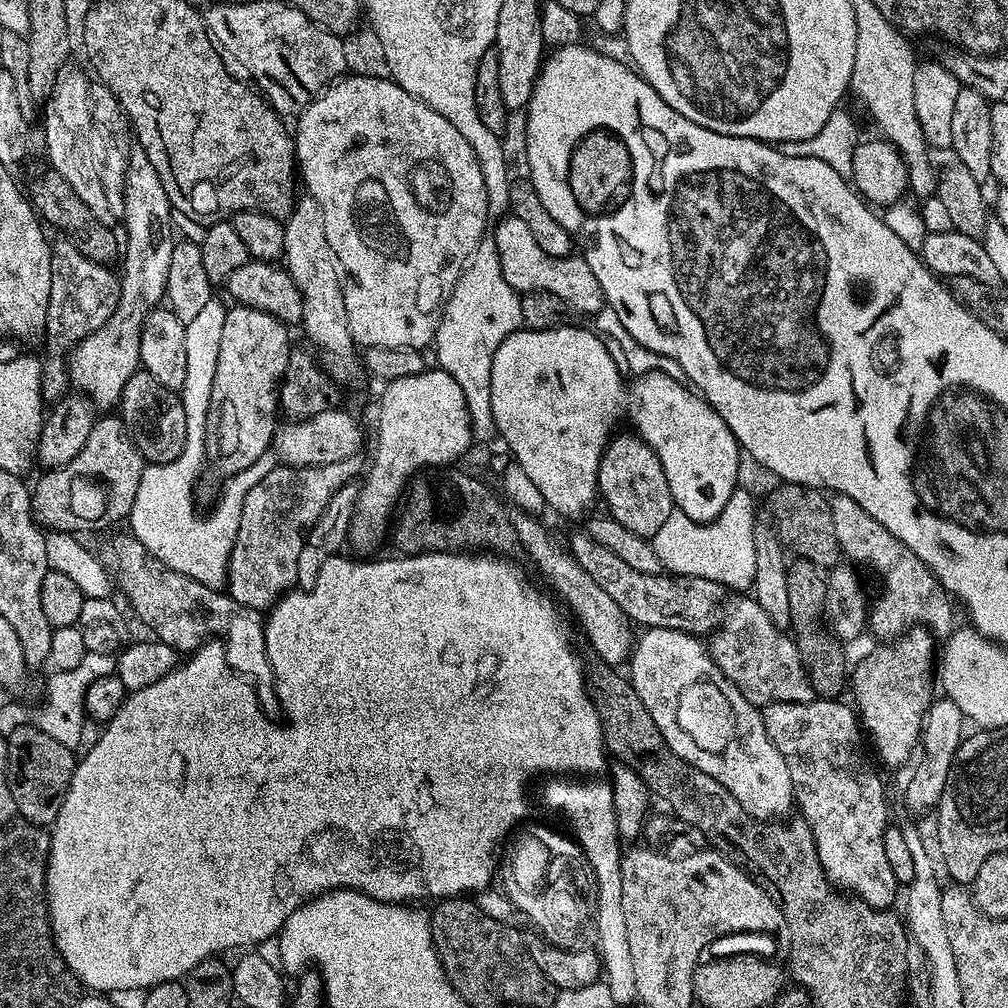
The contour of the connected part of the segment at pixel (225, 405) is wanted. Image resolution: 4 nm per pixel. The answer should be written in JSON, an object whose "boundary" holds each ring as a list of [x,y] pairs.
{"boundary":[[[237,303],[228,308],[226,326],[222,326],[222,342],[218,342],[218,370],[214,370],[214,390],[210,390],[208,411],[208,454],[209,461],[220,459],[228,463],[228,476],[246,470],[246,466],[261,463],[264,451],[272,448],[272,438],[278,427],[278,405],[280,402],[280,381],[294,347],[288,337],[289,325],[276,316],[248,305]]]}

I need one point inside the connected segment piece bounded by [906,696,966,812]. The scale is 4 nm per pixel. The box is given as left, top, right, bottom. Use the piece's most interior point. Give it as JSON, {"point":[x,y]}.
{"point":[943,729]}

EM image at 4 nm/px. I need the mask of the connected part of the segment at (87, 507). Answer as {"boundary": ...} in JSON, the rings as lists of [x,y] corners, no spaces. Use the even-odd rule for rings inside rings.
{"boundary":[[[104,414],[96,421],[90,430],[90,438],[86,438],[86,446],[78,450],[70,462],[61,468],[45,471],[44,477],[31,489],[32,517],[41,529],[53,532],[83,533],[83,528],[89,524],[92,528],[108,528],[111,524],[127,521],[134,506],[134,494],[138,494],[138,482],[142,482],[142,474],[146,467],[146,456],[138,445],[132,441],[128,428],[119,420],[116,414]]]}

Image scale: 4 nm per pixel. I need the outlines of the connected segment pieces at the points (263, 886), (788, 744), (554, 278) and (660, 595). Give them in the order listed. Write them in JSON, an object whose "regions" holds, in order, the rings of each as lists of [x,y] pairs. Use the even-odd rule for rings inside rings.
{"regions":[[[[422,552],[404,554],[399,558],[401,560],[376,560],[377,558],[351,558],[352,560],[347,560],[344,554],[334,555],[326,562],[322,562],[322,568],[318,570],[318,576],[312,588],[289,590],[271,608],[267,609],[264,620],[266,658],[272,667],[272,686],[276,689],[276,701],[280,703],[284,724],[275,724],[272,721],[275,719],[265,718],[263,715],[256,716],[258,701],[256,693],[252,690],[252,685],[247,682],[241,683],[241,688],[236,685],[238,683],[237,677],[224,659],[223,643],[219,639],[213,638],[205,640],[195,652],[191,653],[183,662],[178,663],[176,668],[160,681],[154,682],[152,686],[146,686],[145,689],[133,691],[125,699],[118,714],[114,714],[114,718],[103,725],[97,738],[97,744],[93,748],[87,749],[84,752],[85,756],[79,757],[74,770],[74,778],[70,782],[70,790],[66,794],[66,802],[62,802],[62,810],[58,814],[55,824],[50,828],[52,845],[48,851],[48,873],[44,879],[44,886],[48,902],[48,920],[52,924],[52,937],[56,948],[66,962],[68,969],[76,975],[77,980],[85,989],[88,988],[96,994],[111,994],[118,990],[130,990],[131,988],[147,990],[167,980],[180,980],[203,960],[211,960],[224,954],[220,952],[228,952],[231,948],[248,950],[263,943],[266,939],[275,937],[286,922],[288,915],[293,914],[308,901],[333,889],[352,889],[364,892],[369,898],[388,904],[416,902],[414,900],[419,896],[460,898],[465,894],[479,893],[491,885],[488,884],[491,880],[493,883],[494,857],[497,855],[496,843],[500,839],[503,841],[517,827],[515,824],[519,820],[525,819],[524,821],[527,821],[529,819],[529,817],[527,818],[528,808],[545,808],[546,811],[561,816],[568,823],[569,829],[567,828],[567,831],[571,833],[580,849],[586,854],[592,867],[592,873],[596,876],[595,916],[604,916],[604,941],[598,945],[598,948],[612,948],[612,932],[620,932],[620,916],[626,916],[626,910],[622,910],[622,866],[620,865],[622,841],[616,829],[610,764],[604,761],[604,756],[606,757],[604,731],[592,705],[592,700],[588,697],[586,668],[580,665],[580,656],[572,649],[572,644],[568,641],[568,632],[564,629],[564,624],[560,621],[555,606],[534,585],[527,584],[523,574],[514,565],[507,564],[504,561],[507,559],[504,558],[493,558],[488,554],[465,554],[464,552]]],[[[817,698],[805,704],[765,704],[759,709],[759,714],[770,742],[776,747],[778,754],[782,754],[786,770],[790,770],[794,800],[798,808],[800,804],[799,815],[810,826],[816,853],[828,881],[836,885],[837,889],[858,898],[861,905],[888,910],[893,907],[898,888],[894,870],[890,870],[890,862],[886,859],[884,841],[886,830],[890,827],[888,796],[884,793],[884,784],[880,781],[875,766],[864,753],[866,740],[862,735],[861,721],[853,705],[843,704],[842,701],[840,698]]],[[[508,214],[499,221],[494,233],[498,262],[502,266],[502,278],[510,282],[515,292],[549,292],[558,294],[577,313],[598,313],[606,305],[600,280],[594,278],[594,270],[579,255],[572,254],[565,257],[552,257],[546,254],[534,240],[525,222],[514,215]]],[[[584,530],[574,533],[566,540],[566,548],[578,565],[594,578],[594,582],[610,594],[633,625],[640,624],[639,626],[644,628],[669,628],[687,632],[689,636],[697,638],[707,637],[716,631],[726,603],[724,585],[710,578],[697,576],[640,574],[638,570],[626,566],[626,562],[622,562],[618,554],[610,554],[606,546],[594,542],[594,538],[590,538]]]]}

